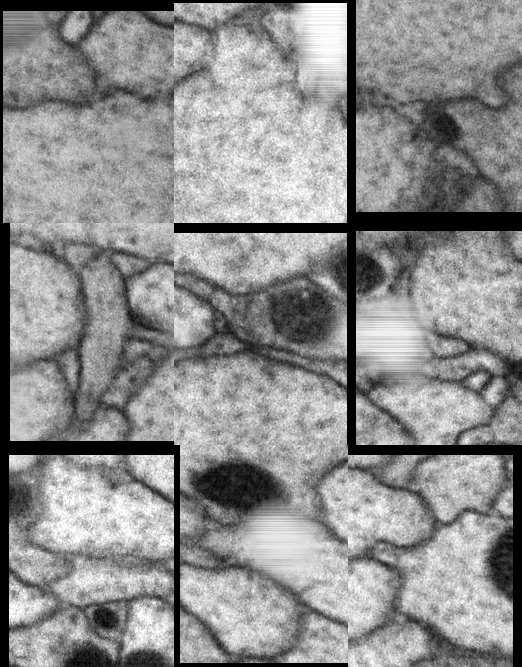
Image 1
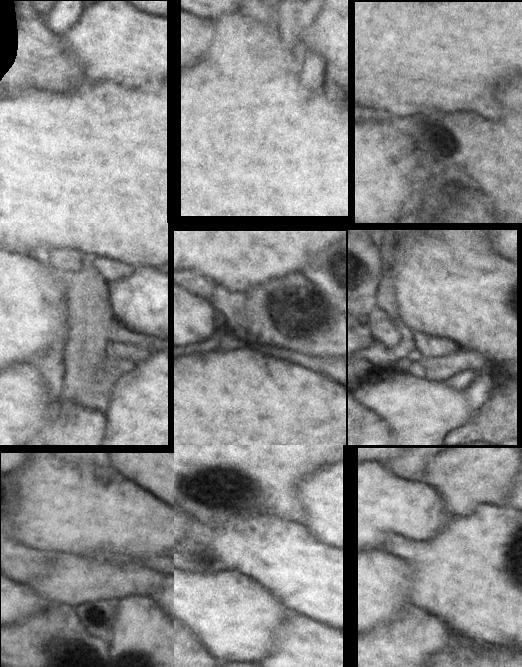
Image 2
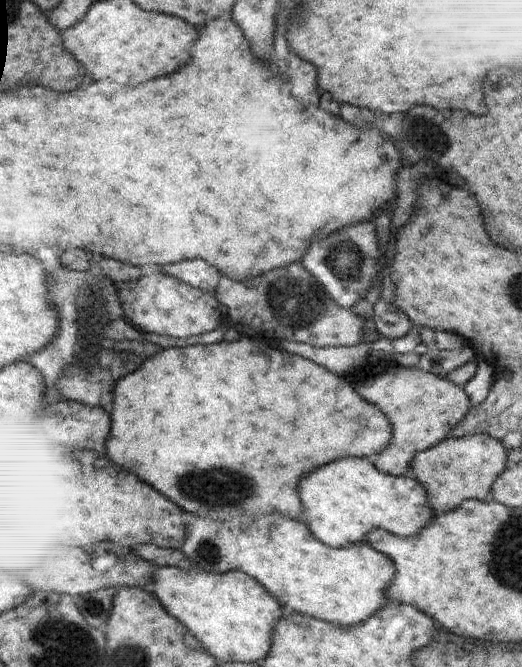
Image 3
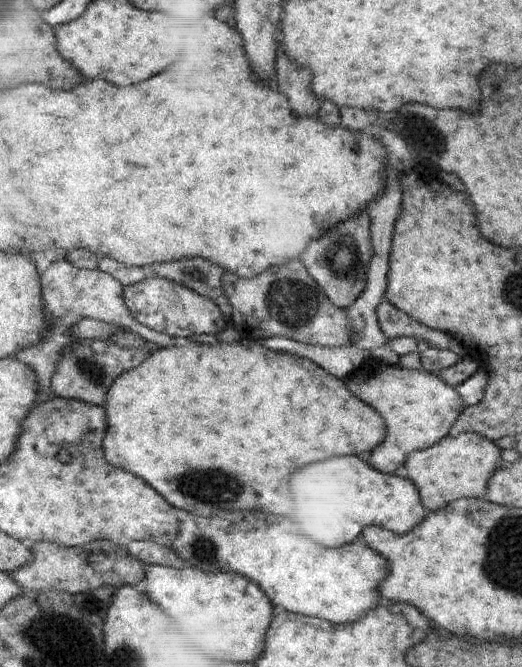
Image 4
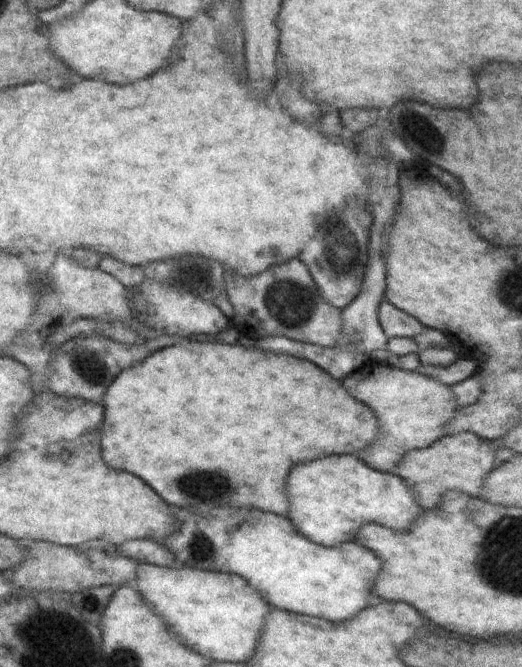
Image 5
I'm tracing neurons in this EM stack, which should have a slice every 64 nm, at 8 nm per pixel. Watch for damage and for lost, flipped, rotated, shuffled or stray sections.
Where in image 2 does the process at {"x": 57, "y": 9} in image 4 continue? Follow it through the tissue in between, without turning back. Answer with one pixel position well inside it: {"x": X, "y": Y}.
{"x": 70, "y": 8}

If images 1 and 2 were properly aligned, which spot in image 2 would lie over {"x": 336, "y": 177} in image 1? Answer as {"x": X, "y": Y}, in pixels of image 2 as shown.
{"x": 343, "y": 167}

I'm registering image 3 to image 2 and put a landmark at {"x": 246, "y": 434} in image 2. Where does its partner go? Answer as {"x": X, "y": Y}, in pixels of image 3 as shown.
{"x": 249, "y": 426}

